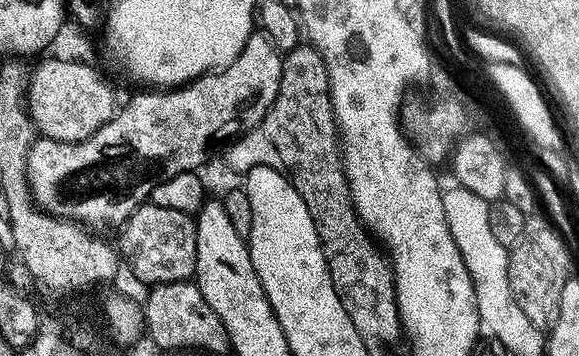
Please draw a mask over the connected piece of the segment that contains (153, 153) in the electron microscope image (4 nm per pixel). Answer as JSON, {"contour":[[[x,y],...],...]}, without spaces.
{"contour":[[[257,31],[249,38],[247,47],[243,51],[243,55],[239,55],[239,59],[235,59],[235,63],[231,63],[225,69],[218,69],[216,73],[207,73],[198,81],[191,81],[188,85],[182,85],[168,91],[141,91],[138,97],[133,97],[129,101],[129,106],[122,108],[114,117],[113,122],[104,125],[91,139],[87,139],[83,143],[63,143],[62,141],[51,141],[48,139],[38,139],[33,144],[31,151],[31,159],[29,160],[29,172],[27,180],[29,183],[29,192],[33,194],[34,201],[37,202],[37,208],[45,210],[46,213],[52,213],[54,217],[63,217],[67,221],[75,221],[78,225],[86,227],[97,227],[93,225],[117,225],[124,226],[129,217],[136,209],[141,208],[153,196],[153,189],[159,183],[157,173],[162,173],[162,178],[168,179],[175,175],[183,175],[184,173],[197,173],[200,165],[205,165],[212,155],[213,149],[217,149],[221,144],[224,146],[226,142],[232,143],[238,137],[244,137],[246,133],[254,132],[258,127],[264,126],[265,117],[271,111],[271,107],[275,103],[275,99],[279,95],[279,87],[283,79],[283,54],[280,49],[273,45],[273,41],[265,36],[264,33]]]}

